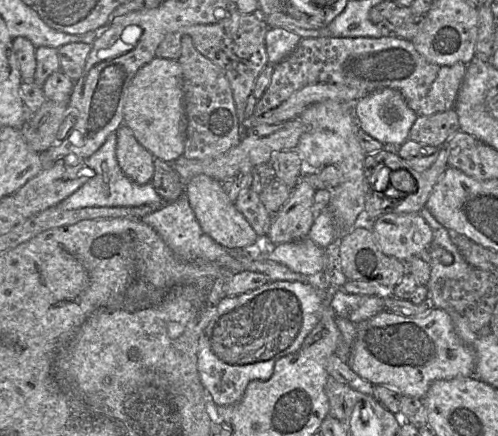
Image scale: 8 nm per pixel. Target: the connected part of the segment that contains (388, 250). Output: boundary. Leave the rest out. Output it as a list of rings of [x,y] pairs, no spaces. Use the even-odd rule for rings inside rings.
[[[420,213],[384,214],[373,221],[372,231],[380,250],[402,262],[428,250],[433,240],[433,231]]]

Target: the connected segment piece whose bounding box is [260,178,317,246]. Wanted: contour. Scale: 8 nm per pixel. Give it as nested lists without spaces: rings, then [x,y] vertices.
[[[301,178],[296,188],[292,190],[286,203],[278,212],[272,214],[272,221],[267,236],[260,239],[266,239],[269,245],[276,246],[283,243],[299,241],[308,237],[317,215],[313,209],[315,192],[316,190]]]

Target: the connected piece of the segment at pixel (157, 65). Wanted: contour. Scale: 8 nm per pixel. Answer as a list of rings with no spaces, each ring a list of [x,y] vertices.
[[[154,57],[132,79],[125,100],[124,124],[154,158],[174,162],[183,156],[187,117],[184,107],[182,67],[178,60]]]

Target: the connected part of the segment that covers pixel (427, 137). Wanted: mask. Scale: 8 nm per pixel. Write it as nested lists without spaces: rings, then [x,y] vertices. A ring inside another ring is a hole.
[[[453,109],[430,116],[419,116],[409,133],[409,139],[419,144],[440,148],[459,131],[459,121]]]

